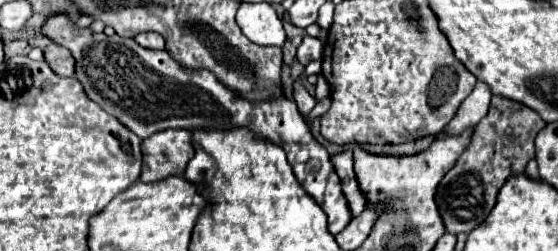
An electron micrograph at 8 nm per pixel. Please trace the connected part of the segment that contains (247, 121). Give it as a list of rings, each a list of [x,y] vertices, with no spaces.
[[[65,17],[49,19],[43,33],[73,53],[77,61],[75,75],[83,83],[85,93],[89,93],[89,97],[93,97],[103,111],[133,129],[133,133],[137,133],[141,139],[165,129],[249,129],[253,135],[283,147],[297,181],[325,211],[329,231],[333,235],[341,233],[353,219],[347,197],[341,191],[339,175],[333,169],[331,155],[311,135],[311,129],[293,99],[285,97],[277,101],[249,103],[221,85],[213,73],[193,71],[177,65],[177,61],[173,61],[165,49],[151,51],[137,45],[133,39],[123,39],[119,35],[107,37],[105,33],[75,29],[75,25]]]

